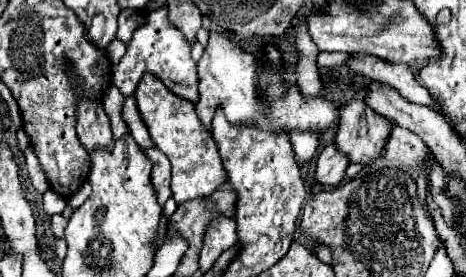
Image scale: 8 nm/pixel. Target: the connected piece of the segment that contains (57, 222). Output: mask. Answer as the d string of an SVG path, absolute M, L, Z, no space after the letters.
M61 214L51 216L50 228L57 238L64 238L64 231L68 224L68 219L64 218Z

